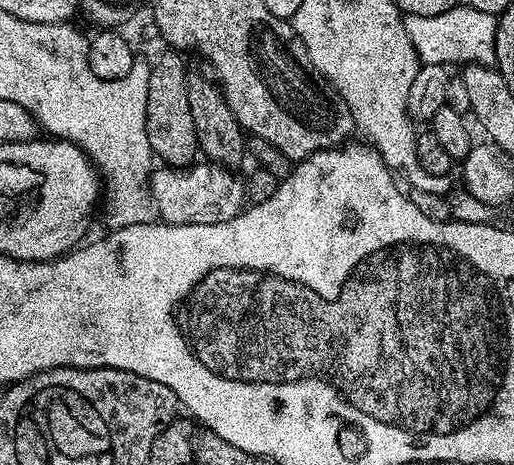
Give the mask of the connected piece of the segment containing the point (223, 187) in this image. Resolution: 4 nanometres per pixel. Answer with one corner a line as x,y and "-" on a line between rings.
195,162
191,164
189,168
171,168
169,166
155,167
153,172
150,173
149,189
157,208
157,215
167,224
211,224
212,222
228,222
233,216
243,211
244,201
246,200
246,190
243,181
241,179
237,180
234,175
235,173
231,171
231,169
224,168
221,164
211,164
209,162

